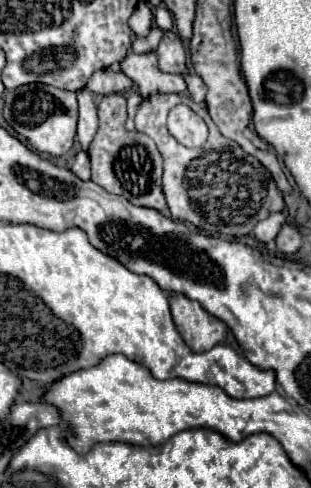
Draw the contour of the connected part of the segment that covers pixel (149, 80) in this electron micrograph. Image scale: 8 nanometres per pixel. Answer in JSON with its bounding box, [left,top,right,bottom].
[120,54,186,98]

